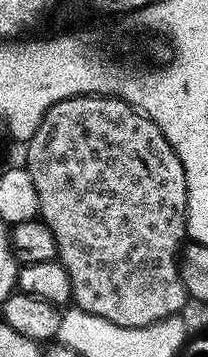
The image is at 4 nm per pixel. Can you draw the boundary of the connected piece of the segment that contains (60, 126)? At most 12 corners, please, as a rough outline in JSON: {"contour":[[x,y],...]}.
{"contour":[[120,96],[59,100],[24,169],[74,305],[189,302],[189,189]]}

